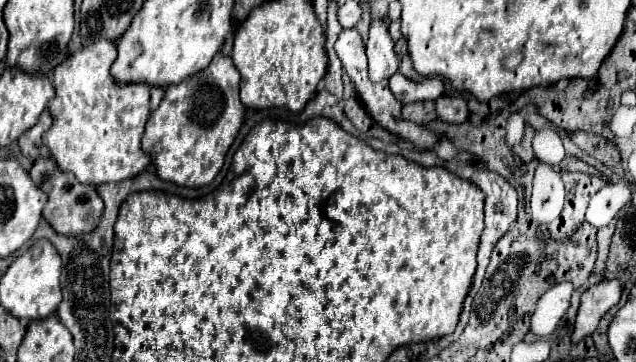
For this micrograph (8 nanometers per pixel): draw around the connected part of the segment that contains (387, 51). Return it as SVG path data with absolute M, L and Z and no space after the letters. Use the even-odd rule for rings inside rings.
M373 20L367 40L369 76L373 82L381 82L399 72L399 56L395 54L395 42L389 36L387 24Z

